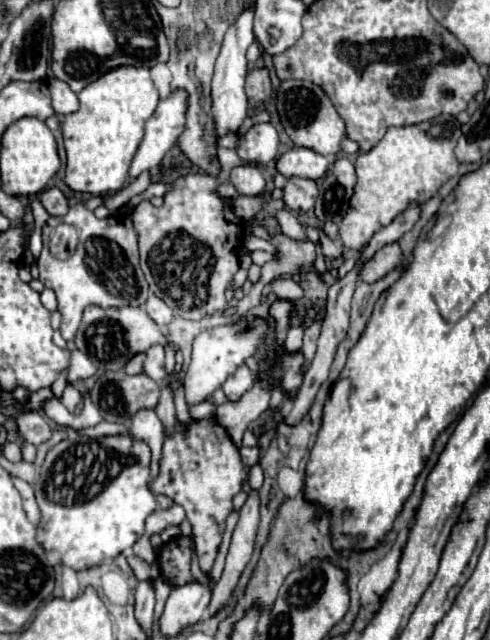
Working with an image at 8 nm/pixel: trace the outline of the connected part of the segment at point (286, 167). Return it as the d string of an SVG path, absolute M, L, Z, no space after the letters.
M292 148L276 160L276 170L286 178L298 176L318 180L324 176L328 166L330 166L328 158L310 148Z

